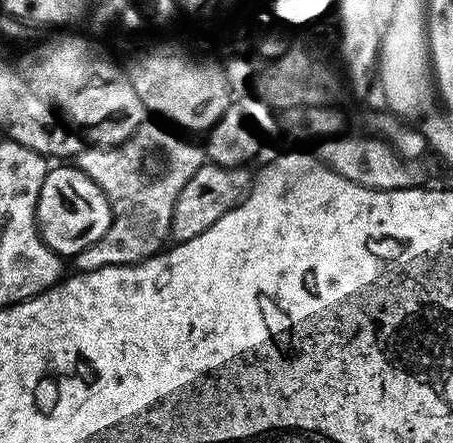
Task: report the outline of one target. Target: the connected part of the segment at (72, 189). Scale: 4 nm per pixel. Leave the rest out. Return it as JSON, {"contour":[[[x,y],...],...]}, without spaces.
{"contour":[[[59,163],[48,168],[41,195],[37,199],[39,237],[64,259],[74,259],[97,243],[111,229],[111,204],[105,191],[89,174],[71,163]]]}

